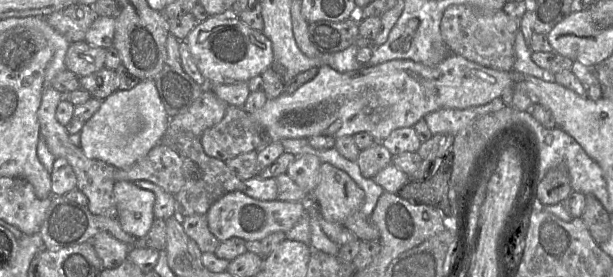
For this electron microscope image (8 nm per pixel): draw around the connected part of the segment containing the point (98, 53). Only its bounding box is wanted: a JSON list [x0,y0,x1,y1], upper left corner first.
[65,41,106,77]

